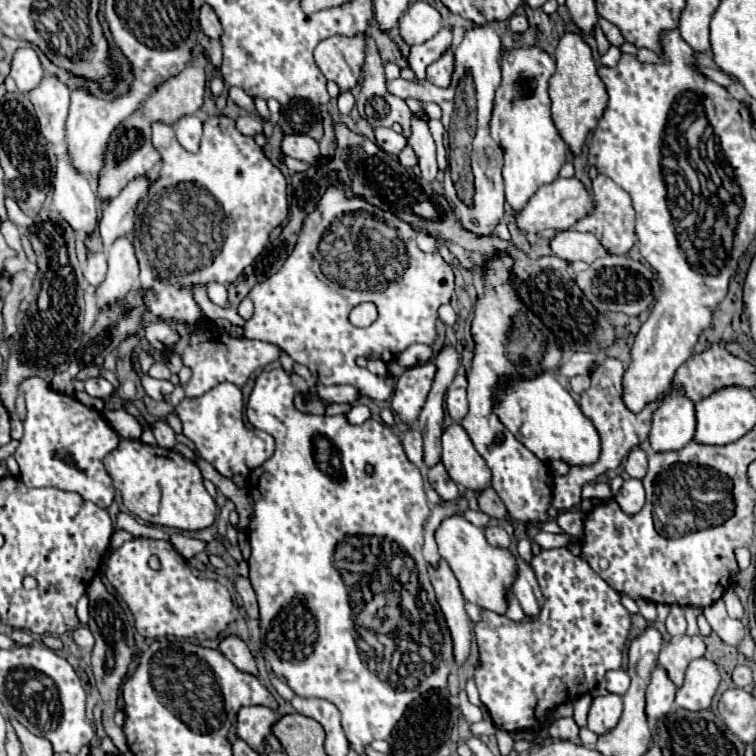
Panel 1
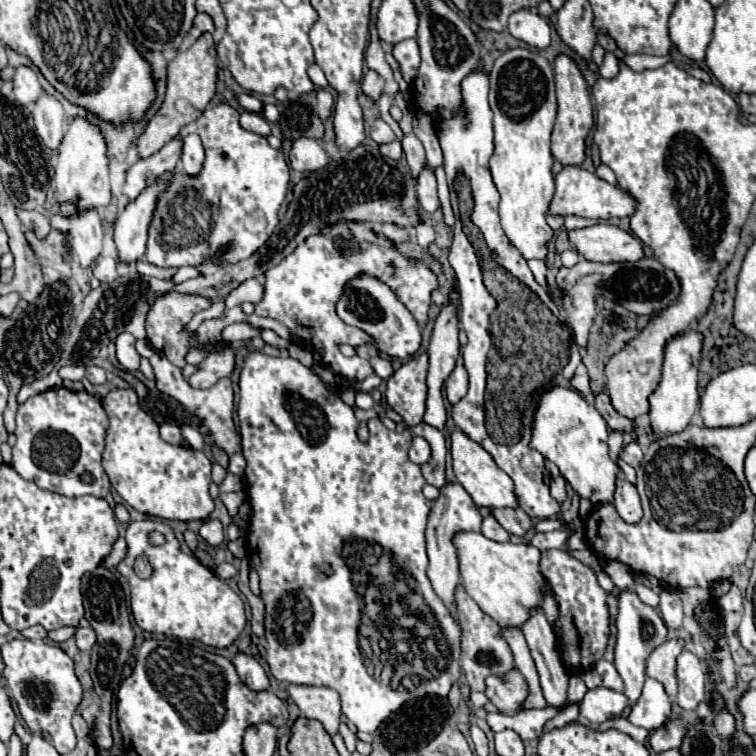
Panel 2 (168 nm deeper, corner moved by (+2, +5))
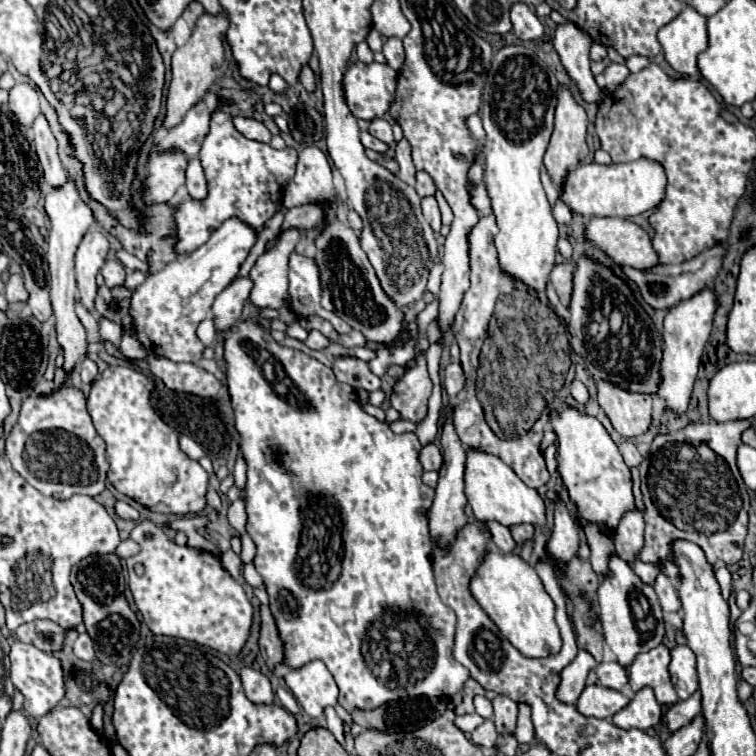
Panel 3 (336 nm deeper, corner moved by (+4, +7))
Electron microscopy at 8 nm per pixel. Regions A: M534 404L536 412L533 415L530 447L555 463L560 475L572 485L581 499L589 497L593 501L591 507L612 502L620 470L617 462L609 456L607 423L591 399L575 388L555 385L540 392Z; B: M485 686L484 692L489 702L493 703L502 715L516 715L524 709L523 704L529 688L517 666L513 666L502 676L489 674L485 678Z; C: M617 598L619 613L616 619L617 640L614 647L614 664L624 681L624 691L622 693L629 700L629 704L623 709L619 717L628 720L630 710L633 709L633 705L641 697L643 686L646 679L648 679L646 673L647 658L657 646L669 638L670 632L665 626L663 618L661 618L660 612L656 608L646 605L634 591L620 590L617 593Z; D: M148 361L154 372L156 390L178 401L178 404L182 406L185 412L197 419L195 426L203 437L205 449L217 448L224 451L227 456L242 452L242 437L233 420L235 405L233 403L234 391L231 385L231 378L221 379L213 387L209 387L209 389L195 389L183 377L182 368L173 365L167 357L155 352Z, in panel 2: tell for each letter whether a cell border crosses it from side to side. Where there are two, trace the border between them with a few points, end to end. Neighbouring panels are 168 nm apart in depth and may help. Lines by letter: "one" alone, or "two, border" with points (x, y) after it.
A: one
B: one
C: one
D: one

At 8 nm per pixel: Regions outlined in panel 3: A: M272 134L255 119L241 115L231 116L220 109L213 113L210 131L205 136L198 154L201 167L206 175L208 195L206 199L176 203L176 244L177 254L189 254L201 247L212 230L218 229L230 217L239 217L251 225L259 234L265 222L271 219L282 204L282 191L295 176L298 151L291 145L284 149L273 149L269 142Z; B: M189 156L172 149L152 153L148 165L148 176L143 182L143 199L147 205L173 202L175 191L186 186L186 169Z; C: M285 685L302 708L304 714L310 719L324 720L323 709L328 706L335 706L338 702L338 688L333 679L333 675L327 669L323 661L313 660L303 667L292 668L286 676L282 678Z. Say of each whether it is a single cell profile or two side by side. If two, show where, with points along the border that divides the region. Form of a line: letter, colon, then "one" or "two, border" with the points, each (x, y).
A: two, border (233, 116), (232, 125), (246, 138), (268, 144)
B: one
C: one

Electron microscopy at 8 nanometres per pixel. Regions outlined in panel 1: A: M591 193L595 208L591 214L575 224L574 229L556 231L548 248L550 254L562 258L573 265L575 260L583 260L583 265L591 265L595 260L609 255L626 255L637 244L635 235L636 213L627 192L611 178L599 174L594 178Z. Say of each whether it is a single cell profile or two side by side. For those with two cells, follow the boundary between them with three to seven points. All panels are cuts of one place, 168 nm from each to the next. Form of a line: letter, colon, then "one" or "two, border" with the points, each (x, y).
A: two, border (573, 229), (592, 233), (606, 247), (610, 254)

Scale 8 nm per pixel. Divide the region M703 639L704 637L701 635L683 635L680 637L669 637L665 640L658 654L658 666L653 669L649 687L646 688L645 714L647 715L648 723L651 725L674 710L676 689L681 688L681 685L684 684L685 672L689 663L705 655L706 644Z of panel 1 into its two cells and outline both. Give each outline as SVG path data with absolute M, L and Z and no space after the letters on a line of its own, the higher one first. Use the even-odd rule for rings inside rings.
M701 635L669 637L662 645L658 654L658 665L667 672L667 677L671 679L676 689L681 688L684 684L685 672L689 663L704 657L706 644L703 639Z
M659 665L653 669L649 687L646 688L645 714L651 725L670 714L674 708L676 687Z

